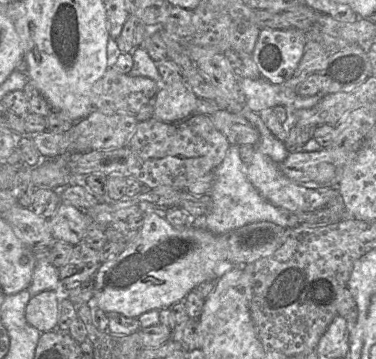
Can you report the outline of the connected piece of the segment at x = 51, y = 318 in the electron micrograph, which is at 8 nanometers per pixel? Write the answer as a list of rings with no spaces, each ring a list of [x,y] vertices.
[[[42,291],[31,297],[26,305],[25,317],[28,324],[39,332],[57,329],[59,298],[55,291]]]

